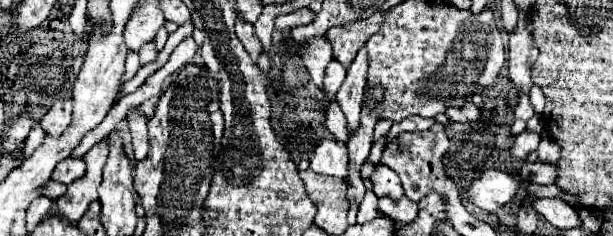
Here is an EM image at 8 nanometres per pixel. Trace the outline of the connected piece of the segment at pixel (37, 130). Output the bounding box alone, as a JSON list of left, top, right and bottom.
[21,123,45,161]

